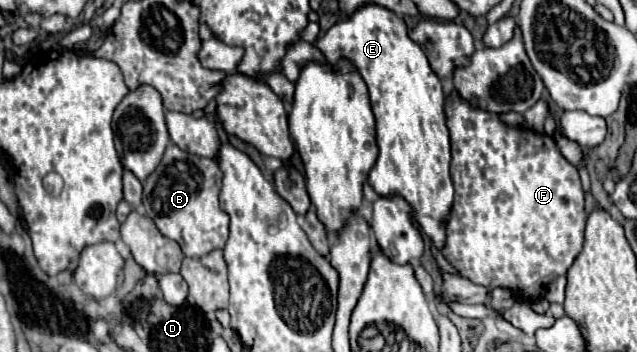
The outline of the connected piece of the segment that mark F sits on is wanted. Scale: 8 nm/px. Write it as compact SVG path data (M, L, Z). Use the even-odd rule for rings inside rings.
M451 93L445 101L445 113L447 113L447 127L451 133L451 153L453 153L453 161L451 161L451 179L455 185L455 203L453 203L453 213L451 213L451 221L447 223L447 245L443 249L443 257L467 279L471 279L477 285L485 285L489 289L493 287L507 287L517 291L519 295L523 295L525 301L537 301L537 289L539 289L539 299L545 295L547 285L559 277L565 275L567 269L573 265L575 257L579 255L579 251L583 249L583 233L585 233L585 221L587 221L587 213L583 207L583 189L581 189L581 181L579 181L579 171L575 165L571 165L563 153L559 151L557 143L553 141L553 137L547 137L545 133L537 133L533 129L515 129L505 125L495 113L485 113L481 109L471 109L467 101L461 101L455 93Z

